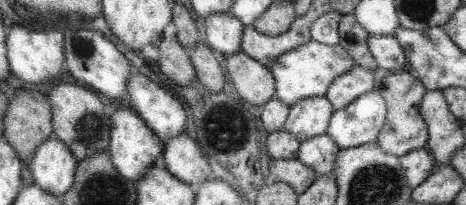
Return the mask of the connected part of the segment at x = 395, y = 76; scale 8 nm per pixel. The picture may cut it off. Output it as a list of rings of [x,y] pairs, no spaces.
[[[396,71],[383,77],[377,85],[377,90],[387,103],[388,111],[384,127],[381,128],[380,135],[375,141],[376,144],[385,153],[393,154],[398,158],[407,152],[423,147],[427,139],[425,121],[420,113],[421,100],[424,99],[425,91],[427,91],[424,84],[407,72]]]

